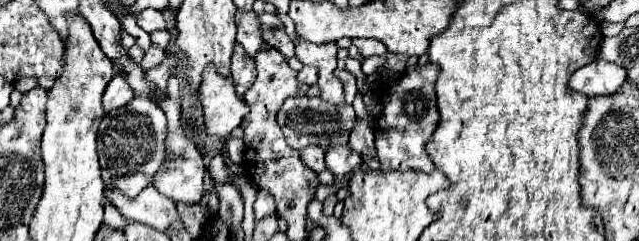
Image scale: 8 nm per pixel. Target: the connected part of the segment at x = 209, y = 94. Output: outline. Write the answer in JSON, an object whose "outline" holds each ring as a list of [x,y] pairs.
{"outline":[[[208,71],[204,87],[200,87],[200,101],[204,107],[206,135],[212,139],[226,139],[242,123],[250,109],[244,99],[236,97],[232,79]]]}

